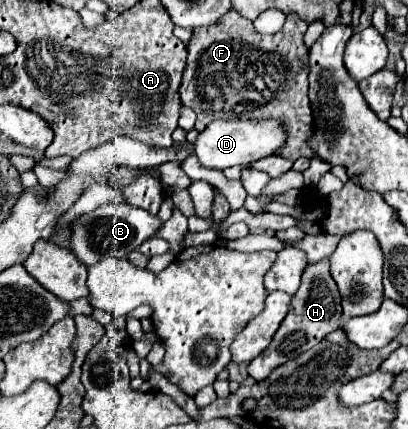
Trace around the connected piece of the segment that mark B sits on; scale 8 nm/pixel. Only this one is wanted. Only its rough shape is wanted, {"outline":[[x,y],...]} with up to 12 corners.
{"outline":[[101,205],[71,223],[87,267],[125,259],[163,223],[145,209]]}

